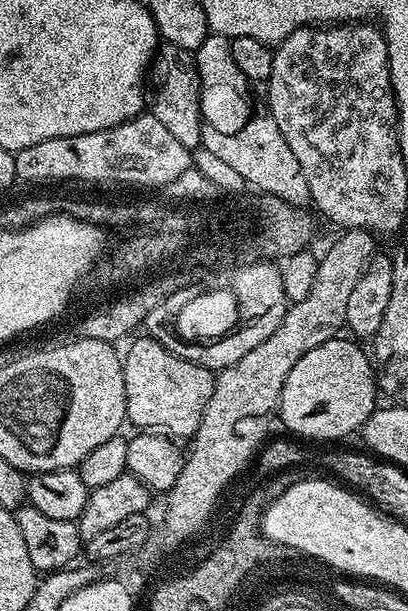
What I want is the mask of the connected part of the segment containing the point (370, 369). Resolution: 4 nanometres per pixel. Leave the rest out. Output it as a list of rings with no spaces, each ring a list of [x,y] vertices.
[[[337,337],[318,345],[318,349],[310,349],[290,369],[290,377],[282,385],[279,422],[281,419],[293,431],[289,432],[301,440],[344,439],[355,431],[357,434],[377,410],[378,384],[373,360],[359,342],[344,338]]]

